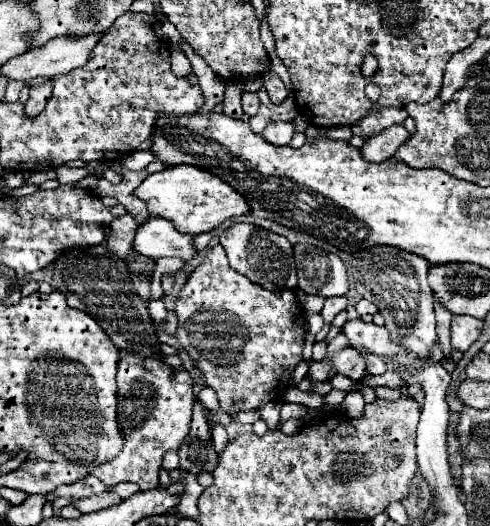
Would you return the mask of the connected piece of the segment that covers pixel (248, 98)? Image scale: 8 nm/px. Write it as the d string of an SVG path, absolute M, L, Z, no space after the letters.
M243 92L241 104L243 104L243 112L245 112L247 116L255 116L257 110L259 110L259 98L257 98L255 92Z

